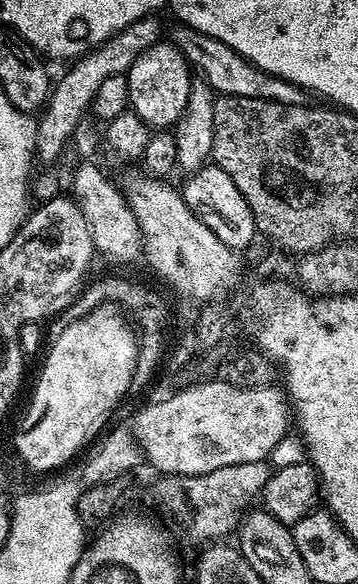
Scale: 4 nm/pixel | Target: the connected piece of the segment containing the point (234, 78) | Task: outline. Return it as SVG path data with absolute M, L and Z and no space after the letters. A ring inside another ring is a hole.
M176 26L170 37L170 43L179 50L189 65L198 73L213 93L222 96L241 96L242 98L262 98L273 100L279 104L308 104L309 93L296 84L290 84L277 76L270 76L242 58L230 46L218 42L218 38L210 38L193 28Z

